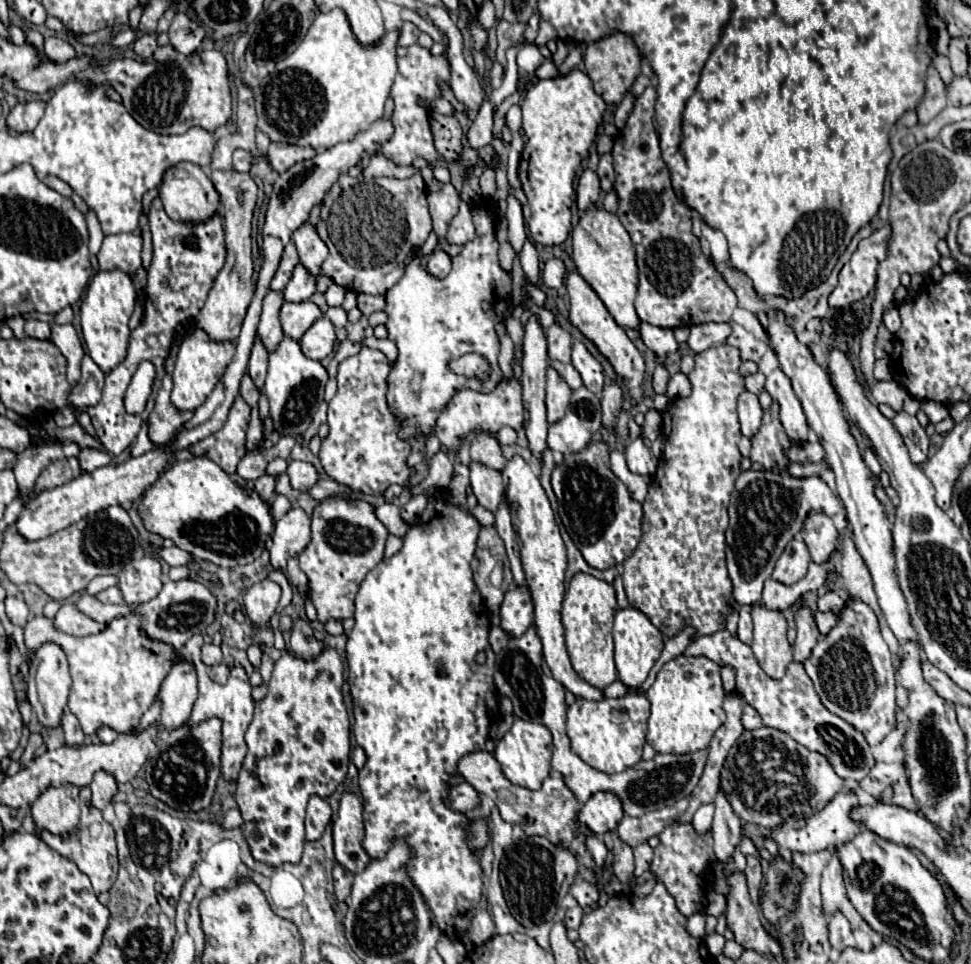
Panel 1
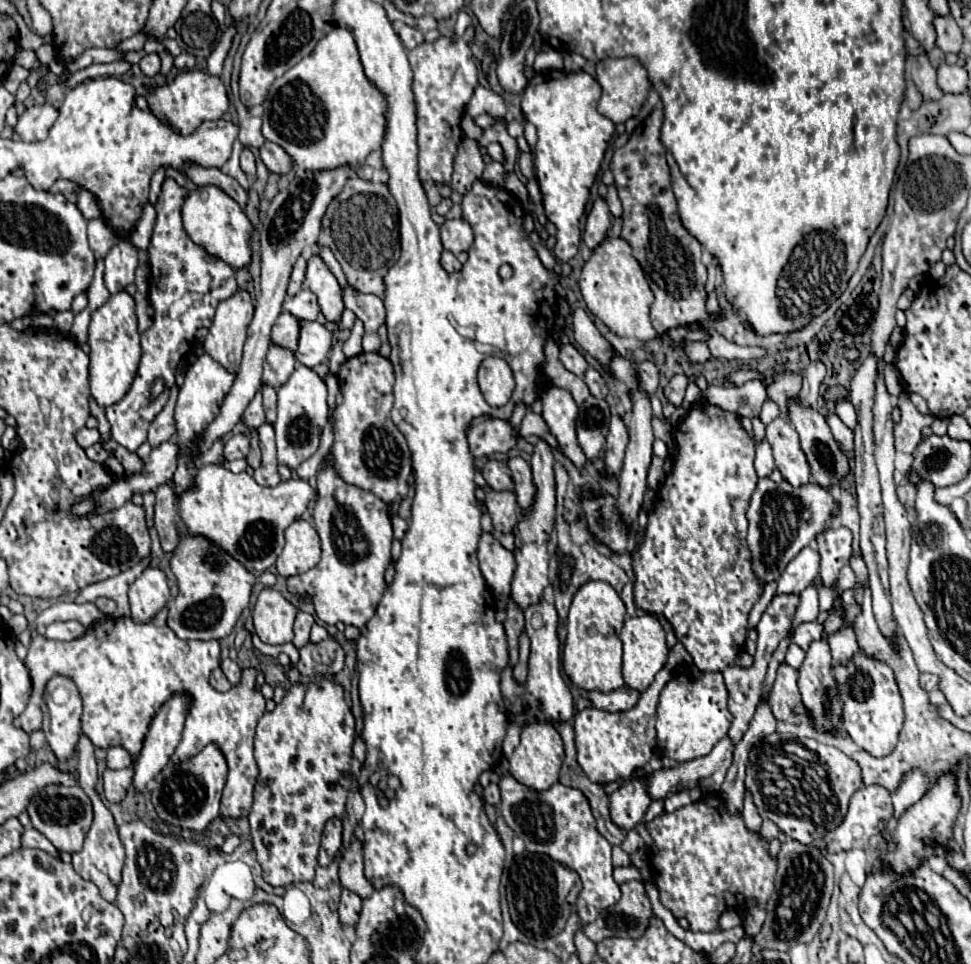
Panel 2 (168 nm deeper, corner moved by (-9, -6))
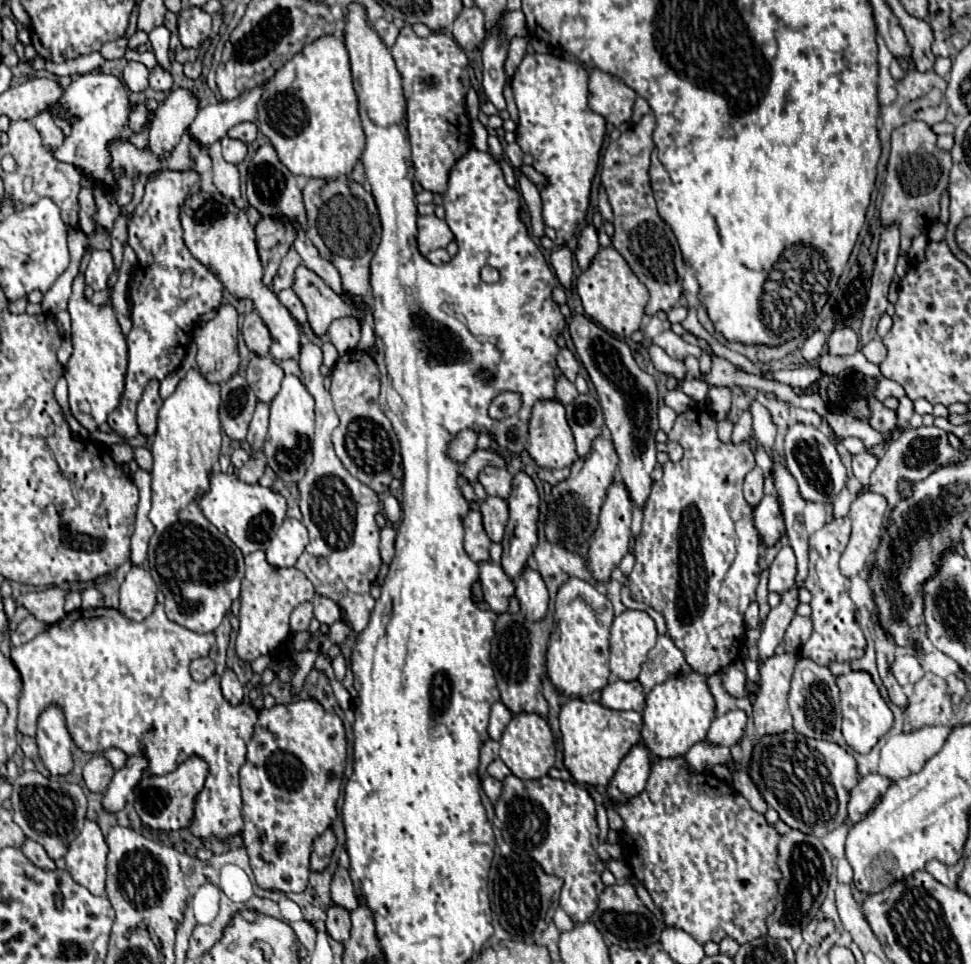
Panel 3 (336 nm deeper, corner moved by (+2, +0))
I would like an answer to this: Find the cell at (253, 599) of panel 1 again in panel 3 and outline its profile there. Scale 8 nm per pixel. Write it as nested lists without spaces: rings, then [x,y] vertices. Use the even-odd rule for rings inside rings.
[[[251,552],[245,556],[245,578],[241,584],[241,610],[235,652],[243,662],[253,662],[259,656],[279,656],[291,640],[289,616],[297,604],[313,600],[315,588],[307,576],[297,568],[277,568],[265,560],[265,552]]]

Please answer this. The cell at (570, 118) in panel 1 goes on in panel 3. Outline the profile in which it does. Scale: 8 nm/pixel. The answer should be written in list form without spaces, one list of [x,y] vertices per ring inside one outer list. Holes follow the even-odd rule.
[[[527,52],[511,80],[519,110],[517,144],[533,156],[533,168],[549,178],[549,186],[541,188],[543,220],[557,232],[557,246],[567,244],[587,216],[591,184],[605,138],[605,118],[587,106],[587,78],[585,66],[577,60]]]

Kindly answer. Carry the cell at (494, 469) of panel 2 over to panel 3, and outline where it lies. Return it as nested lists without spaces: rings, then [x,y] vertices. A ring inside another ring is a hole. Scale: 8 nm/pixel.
[[[487,466],[481,470],[479,474],[479,482],[483,484],[485,492],[489,496],[497,496],[507,500],[509,492],[511,492],[511,480],[513,476],[507,472],[507,468],[495,468],[495,466]]]

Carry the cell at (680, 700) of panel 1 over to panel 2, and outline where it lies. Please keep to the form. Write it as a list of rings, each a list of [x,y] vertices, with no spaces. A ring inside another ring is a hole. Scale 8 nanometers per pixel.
[[[692,666],[688,672],[674,676],[662,690],[656,720],[656,744],[662,756],[670,754],[674,762],[688,762],[706,756],[720,738],[726,736],[732,722],[728,712],[728,690],[720,672],[700,672]]]

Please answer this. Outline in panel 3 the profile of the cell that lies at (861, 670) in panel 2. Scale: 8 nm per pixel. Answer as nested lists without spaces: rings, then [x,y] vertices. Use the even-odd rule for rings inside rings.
[[[849,672],[837,678],[841,690],[841,710],[843,710],[843,738],[859,754],[867,754],[877,740],[889,732],[893,726],[893,714],[885,700],[881,698],[877,686],[867,672]]]

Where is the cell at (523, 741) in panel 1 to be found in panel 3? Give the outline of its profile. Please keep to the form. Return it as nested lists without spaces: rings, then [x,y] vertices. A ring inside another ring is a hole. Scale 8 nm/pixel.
[[[527,712],[515,714],[501,736],[499,758],[521,780],[535,780],[535,778],[545,776],[555,764],[555,740],[553,740],[547,720],[543,716],[527,714]]]

